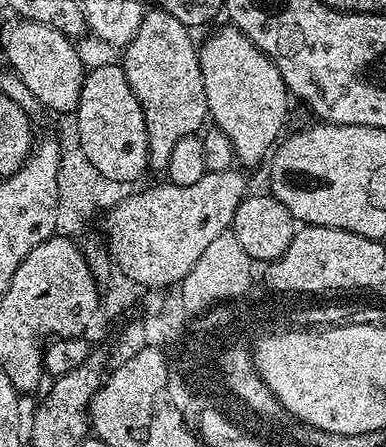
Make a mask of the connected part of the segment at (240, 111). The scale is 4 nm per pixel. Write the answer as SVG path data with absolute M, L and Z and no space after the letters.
M225 24L205 43L200 43L197 59L203 72L203 88L207 92L212 125L231 136L237 162L242 167L257 166L261 161L262 165L282 137L281 129L285 126L291 103L279 68L275 68L273 61L232 24Z

